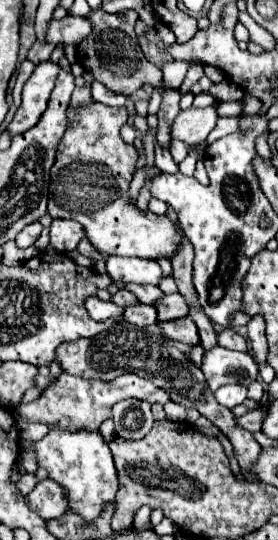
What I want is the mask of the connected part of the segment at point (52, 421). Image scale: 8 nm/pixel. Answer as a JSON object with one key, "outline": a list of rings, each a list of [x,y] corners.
{"outline":[[[62,373],[52,385],[48,385],[40,397],[32,403],[20,405],[16,409],[16,415],[20,419],[32,421],[32,423],[44,423],[44,425],[52,425],[58,429],[68,429],[68,431],[96,431],[98,425],[106,419],[110,419],[112,415],[112,407],[114,403],[122,401],[122,399],[140,399],[140,401],[148,401],[152,403],[160,403],[164,405],[168,401],[168,393],[164,393],[164,389],[152,385],[152,381],[136,377],[134,373],[116,377],[114,381],[96,381],[96,379],[84,379],[84,377],[74,377],[68,373]]]}

